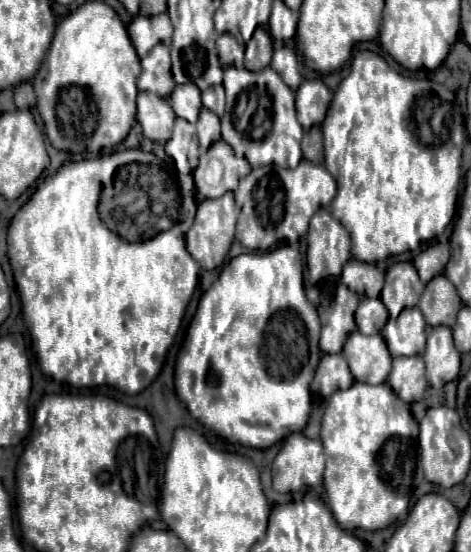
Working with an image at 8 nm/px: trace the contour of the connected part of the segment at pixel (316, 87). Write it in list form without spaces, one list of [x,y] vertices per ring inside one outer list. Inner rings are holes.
[[[305,80],[299,86],[295,102],[297,102],[297,120],[301,122],[303,130],[309,130],[323,122],[331,96],[333,96],[331,90],[321,80]]]

